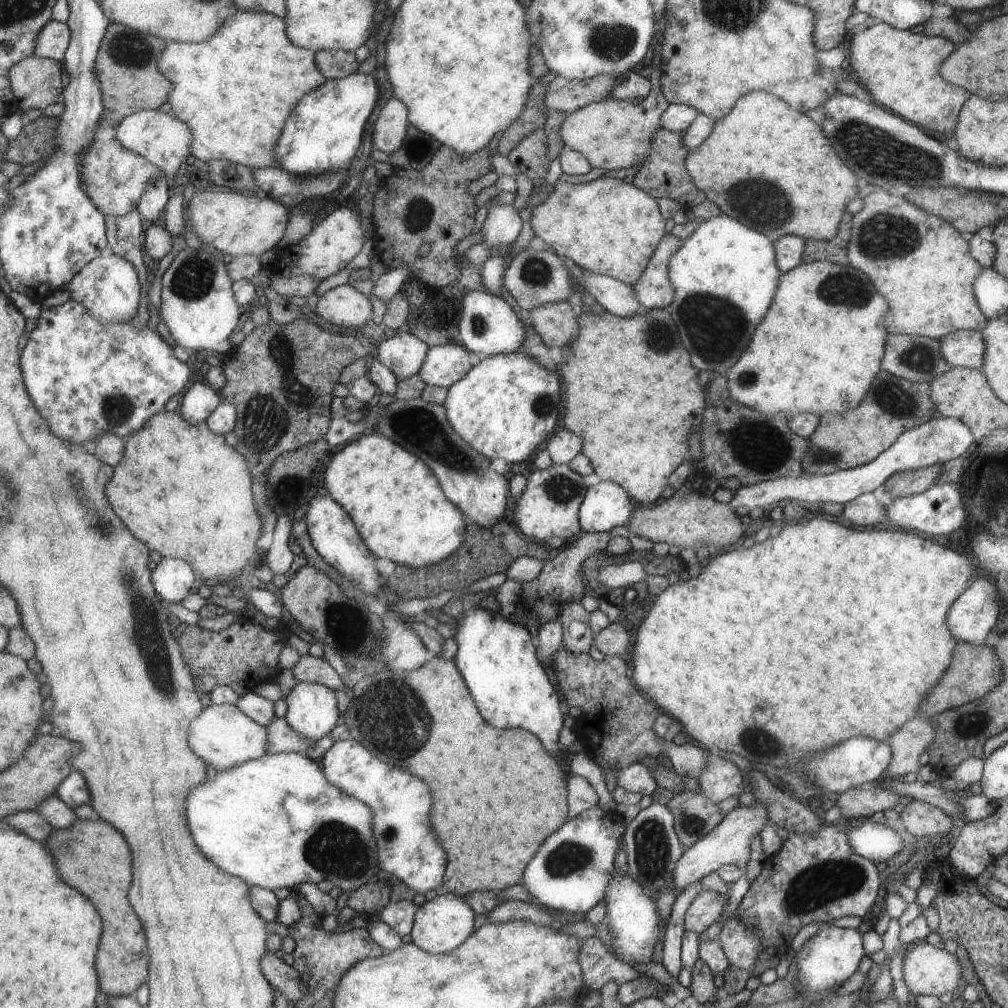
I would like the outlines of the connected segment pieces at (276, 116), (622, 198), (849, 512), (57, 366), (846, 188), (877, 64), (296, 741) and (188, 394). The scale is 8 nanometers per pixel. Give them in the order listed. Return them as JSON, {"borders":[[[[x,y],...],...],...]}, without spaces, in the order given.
{"borders":[[[[237,10],[228,20],[232,20],[232,24],[228,24],[228,28],[220,28],[220,36],[214,36],[208,42],[168,43],[159,60],[159,68],[176,86],[168,100],[172,105],[171,112],[191,126],[191,154],[196,158],[207,163],[212,159],[226,159],[251,169],[278,167],[281,162],[274,148],[291,112],[307,92],[322,86],[326,78],[317,64],[316,52],[296,46],[289,39],[283,17]]],[[[598,177],[587,183],[556,182],[554,185],[554,192],[542,205],[536,206],[532,214],[531,226],[535,234],[558,255],[574,260],[590,273],[612,277],[631,286],[640,280],[663,240],[666,228],[664,218],[660,218],[656,198],[625,182],[622,177]]],[[[873,492],[861,494],[853,501],[845,503],[841,517],[843,520],[848,520],[850,524],[864,526],[864,528],[882,524],[887,518],[885,508],[874,497]]],[[[72,299],[66,304],[44,310],[42,316],[38,320],[38,325],[31,333],[30,341],[25,346],[23,352],[23,369],[25,370],[26,384],[28,390],[32,394],[32,398],[36,401],[36,406],[40,412],[49,420],[51,429],[63,439],[71,443],[78,443],[79,445],[86,444],[86,442],[97,442],[104,433],[116,433],[121,437],[128,438],[133,433],[140,431],[156,414],[162,411],[164,404],[178,392],[186,390],[186,382],[190,380],[190,368],[186,366],[185,362],[180,362],[172,348],[156,334],[156,332],[148,329],[140,330],[140,322],[138,318],[134,318],[128,323],[106,323],[104,324],[98,317],[95,317],[85,304]]],[[[748,92],[748,94],[744,95],[744,100],[740,100],[740,104],[736,104],[736,108],[732,108],[732,112],[715,122],[711,135],[700,146],[690,150],[686,165],[696,186],[707,194],[708,200],[712,200],[714,204],[720,207],[724,215],[739,220],[742,224],[747,225],[748,228],[764,233],[766,236],[771,237],[772,241],[778,240],[784,235],[801,236],[806,240],[832,240],[839,231],[839,224],[842,216],[844,216],[846,204],[852,198],[856,198],[856,194],[858,194],[858,178],[856,178],[856,174],[844,164],[844,159],[834,152],[834,148],[832,148],[830,140],[824,136],[822,128],[816,122],[812,122],[804,112],[794,110],[792,106],[788,106],[779,96],[772,96],[768,92]]],[[[876,21],[850,40],[851,65],[860,83],[871,92],[876,104],[886,106],[912,124],[950,136],[959,122],[962,106],[972,96],[964,88],[944,80],[940,66],[955,52],[956,46],[943,36],[928,36],[910,29],[900,30]]],[[[276,718],[266,728],[269,730],[268,754],[297,752],[306,755],[316,742],[308,742],[284,718]]],[[[193,383],[184,393],[182,397],[182,404],[180,408],[180,414],[184,417],[184,420],[194,424],[199,422],[205,422],[207,416],[212,414],[218,405],[222,402],[220,392],[214,388],[211,384]]]]}

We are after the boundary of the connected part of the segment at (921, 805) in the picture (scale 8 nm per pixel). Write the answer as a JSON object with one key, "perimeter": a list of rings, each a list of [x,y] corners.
{"perimeter":[[[914,799],[904,802],[900,816],[908,832],[917,838],[947,833],[952,826],[952,818],[941,808]]]}

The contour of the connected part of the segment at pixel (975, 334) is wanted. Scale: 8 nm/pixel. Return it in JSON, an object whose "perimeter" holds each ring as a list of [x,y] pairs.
{"perimeter":[[[960,330],[940,340],[941,353],[952,367],[983,367],[987,344],[981,331]]]}

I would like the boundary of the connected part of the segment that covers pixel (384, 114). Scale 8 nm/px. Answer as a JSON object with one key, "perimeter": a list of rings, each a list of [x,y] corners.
{"perimeter":[[[391,98],[382,108],[373,131],[373,146],[392,154],[396,152],[407,137],[411,122],[409,110],[400,99]]]}

